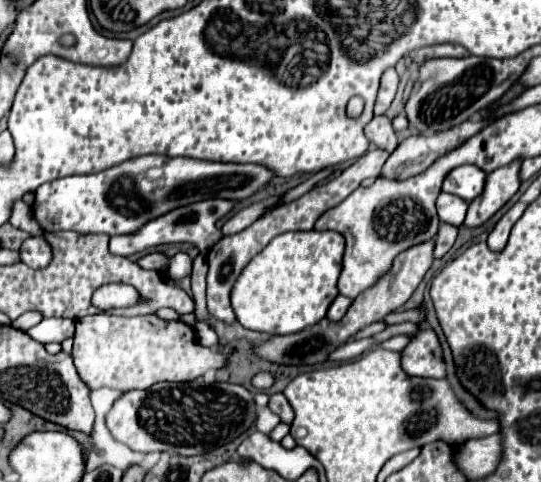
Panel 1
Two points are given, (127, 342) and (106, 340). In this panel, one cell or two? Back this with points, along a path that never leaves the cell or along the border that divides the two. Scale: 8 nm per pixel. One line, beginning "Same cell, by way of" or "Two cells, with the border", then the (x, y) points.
Same cell, by way of (117, 340)

